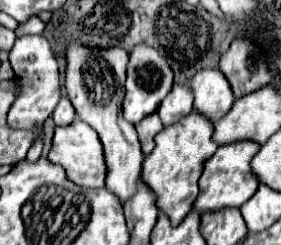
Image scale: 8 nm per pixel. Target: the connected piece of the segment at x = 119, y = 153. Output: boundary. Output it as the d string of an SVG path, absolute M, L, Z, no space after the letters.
M72 41L66 51L68 67L66 67L66 91L72 101L78 117L88 123L100 137L104 147L104 163L106 163L106 189L114 193L124 205L138 187L138 175L142 165L142 151L136 137L136 129L124 121L120 113L120 101L124 99L124 81L128 67L128 53L124 49L110 51L90 51L82 43Z

